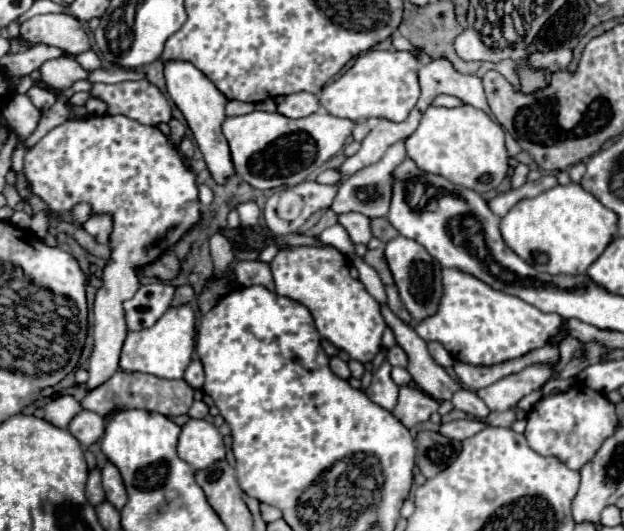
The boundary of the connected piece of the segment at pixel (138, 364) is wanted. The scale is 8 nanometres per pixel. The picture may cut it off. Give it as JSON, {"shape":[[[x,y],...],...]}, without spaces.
{"shape":[[[188,304],[178,308],[168,308],[166,314],[154,326],[138,332],[128,332],[120,356],[120,368],[126,372],[154,374],[158,378],[182,378],[184,370],[192,360],[194,338],[196,338],[194,310]]]}

